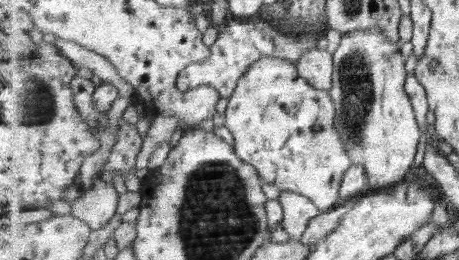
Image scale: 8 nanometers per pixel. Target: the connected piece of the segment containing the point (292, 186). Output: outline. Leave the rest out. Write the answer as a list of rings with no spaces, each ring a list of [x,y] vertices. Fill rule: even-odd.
[[[265,56],[252,64],[240,78],[236,91],[229,98],[224,125],[233,134],[237,156],[251,164],[263,182],[279,188],[282,192],[305,196],[322,212],[328,212],[340,200],[344,175],[353,166],[348,149],[345,148],[345,141],[336,129],[336,116],[336,104],[329,90],[315,88],[300,75],[293,61]]]

